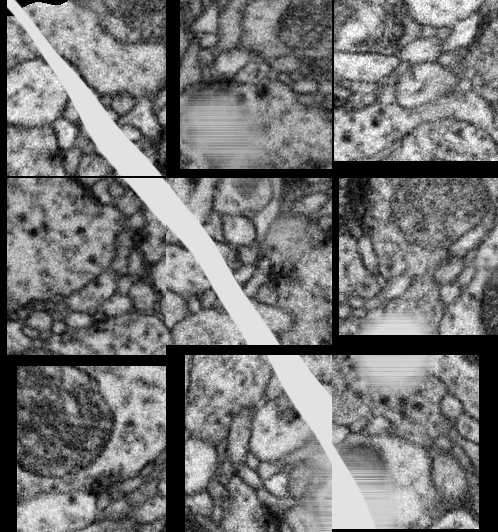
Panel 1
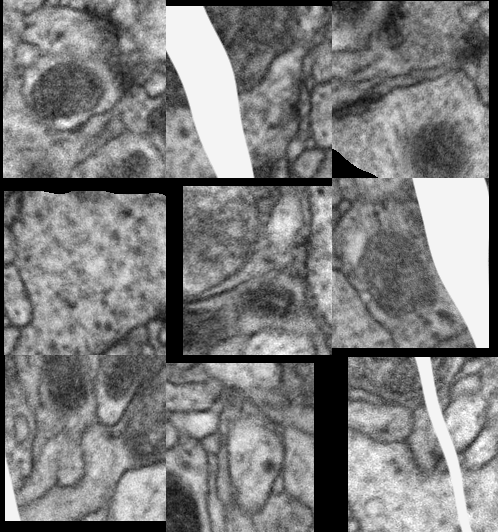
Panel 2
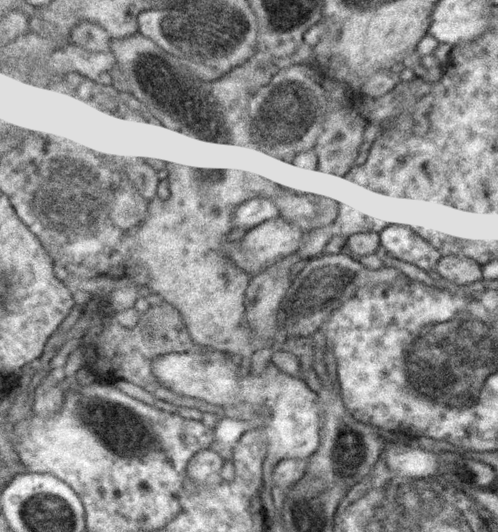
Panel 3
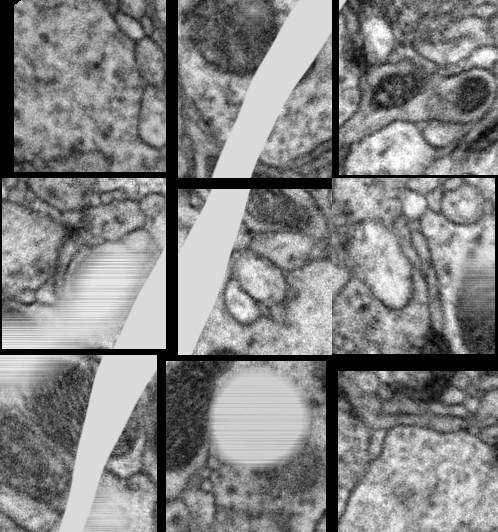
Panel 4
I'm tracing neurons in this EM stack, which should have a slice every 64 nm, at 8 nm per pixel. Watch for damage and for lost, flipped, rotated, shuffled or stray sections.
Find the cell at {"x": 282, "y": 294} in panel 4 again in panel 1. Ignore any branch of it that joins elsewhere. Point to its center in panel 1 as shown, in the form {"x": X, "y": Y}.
{"x": 189, "y": 274}

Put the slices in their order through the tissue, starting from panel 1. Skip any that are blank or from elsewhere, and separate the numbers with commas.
1, 2, 3, 4

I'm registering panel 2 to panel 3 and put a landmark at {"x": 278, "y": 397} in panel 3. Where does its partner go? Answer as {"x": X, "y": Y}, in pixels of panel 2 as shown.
{"x": 256, "y": 386}

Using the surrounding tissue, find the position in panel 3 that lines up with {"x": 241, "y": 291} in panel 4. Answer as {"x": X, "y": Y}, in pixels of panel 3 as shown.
{"x": 263, "y": 221}

